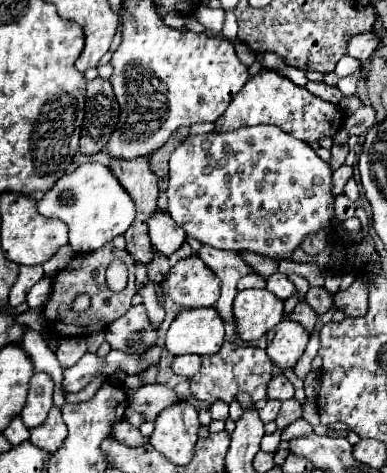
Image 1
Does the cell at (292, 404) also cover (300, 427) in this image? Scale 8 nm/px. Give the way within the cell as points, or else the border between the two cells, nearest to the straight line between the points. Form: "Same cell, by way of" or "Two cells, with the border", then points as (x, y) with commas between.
Two cells, with the border (282, 432), (289, 425), (291, 425), (291, 423), (294, 423), (295, 421), (297, 421), (297, 419), (302, 418)

